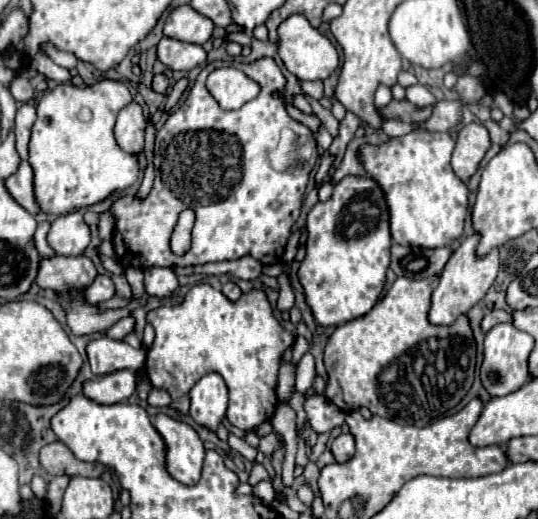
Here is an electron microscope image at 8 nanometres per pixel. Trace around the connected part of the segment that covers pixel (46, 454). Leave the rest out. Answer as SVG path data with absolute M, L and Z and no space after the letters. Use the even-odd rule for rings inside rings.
M61 441L45 445L41 449L41 453L39 453L39 461L41 461L41 467L49 475L101 477L101 473L103 473L103 465L101 463L85 463L85 461L75 459L71 449Z

